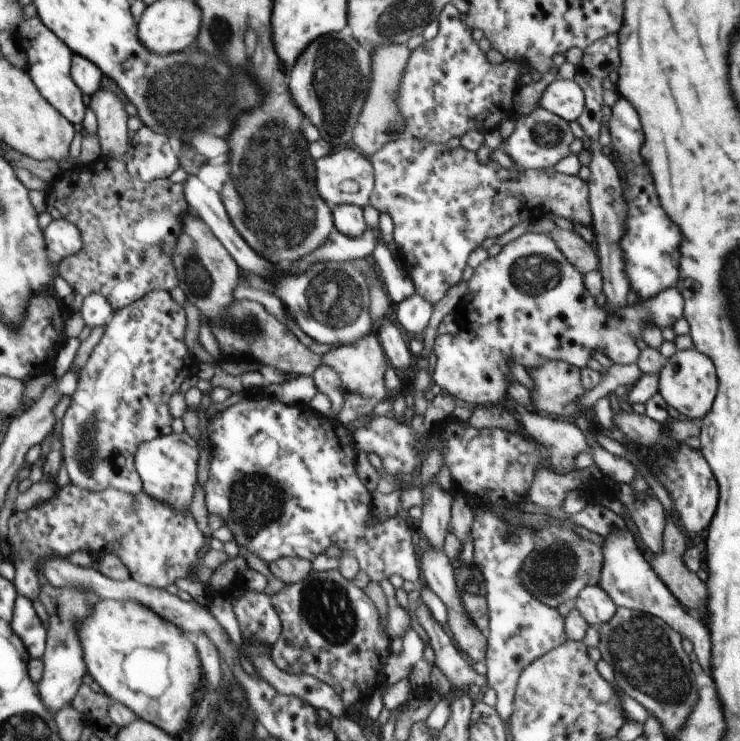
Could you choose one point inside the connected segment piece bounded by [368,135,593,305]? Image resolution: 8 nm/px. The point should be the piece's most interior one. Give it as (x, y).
(443, 205)

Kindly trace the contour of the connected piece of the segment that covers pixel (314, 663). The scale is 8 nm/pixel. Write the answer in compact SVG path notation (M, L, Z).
M339 568L329 569L327 571L310 571L308 576L305 576L300 582L295 582L292 584L286 584L278 593L271 596L270 600L272 601L274 610L278 613L280 620L282 622L282 632L278 637L278 640L272 645L272 660L274 664L280 670L287 672L292 675L310 675L318 680L321 680L322 683L326 683L330 688L334 689L334 692L338 696L341 696L341 702L348 708L350 705L359 705L362 702L368 701L371 694L377 688L377 681L383 679L382 667L385 665L387 658L389 657L389 647L391 644L391 639L387 637L382 628L380 628L380 616L378 615L378 608L372 602L372 599L362 590L358 588L352 582L344 578L341 574Z

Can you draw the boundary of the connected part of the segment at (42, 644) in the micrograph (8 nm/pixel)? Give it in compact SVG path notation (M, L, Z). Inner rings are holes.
M19 595L15 604L15 624L13 628L27 647L31 658L42 659L46 648L47 630L38 618L32 601Z

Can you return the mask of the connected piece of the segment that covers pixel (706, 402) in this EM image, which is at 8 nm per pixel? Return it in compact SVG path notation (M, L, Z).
M688 349L677 350L664 363L658 376L659 393L680 415L695 421L701 420L712 408L718 388L716 367L712 359L696 349Z

